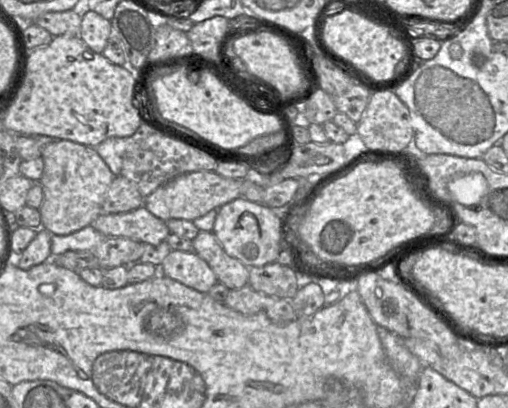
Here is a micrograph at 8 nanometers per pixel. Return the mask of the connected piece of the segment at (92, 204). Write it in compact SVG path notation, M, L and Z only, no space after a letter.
M55 140L42 147L44 161L39 180L43 201L39 213L41 227L55 235L69 235L91 225L101 214L101 205L115 175L95 150L69 140Z

